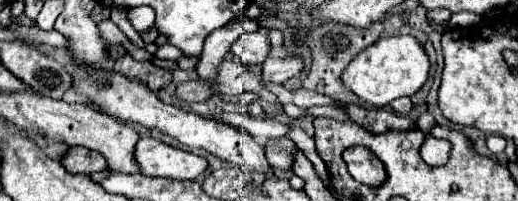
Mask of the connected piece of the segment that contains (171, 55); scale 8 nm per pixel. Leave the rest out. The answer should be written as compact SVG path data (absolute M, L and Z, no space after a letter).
M165 43L165 45L161 45L161 47L157 49L155 57L157 57L157 59L165 59L165 61L173 61L173 63L177 63L181 57L187 57L187 55L181 55L181 51L177 51L177 47Z

